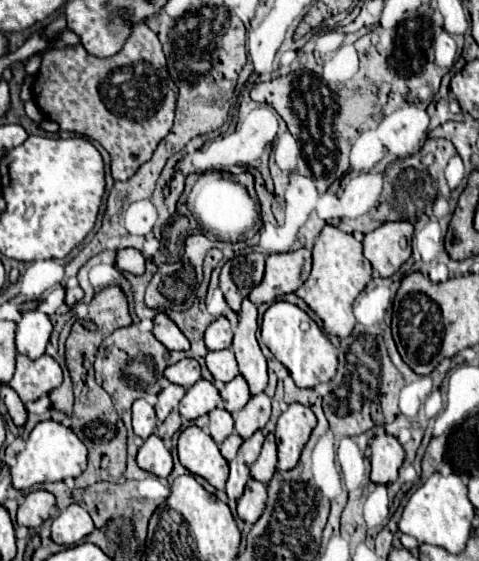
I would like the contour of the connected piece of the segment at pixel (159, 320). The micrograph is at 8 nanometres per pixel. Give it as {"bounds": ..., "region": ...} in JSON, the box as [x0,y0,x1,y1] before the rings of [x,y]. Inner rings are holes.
{"bounds":[154,310,190,350],"region":[[[158,310],[154,318],[154,336],[168,348],[168,350],[188,350],[190,342],[182,334],[182,330],[168,318],[166,312]]]}

